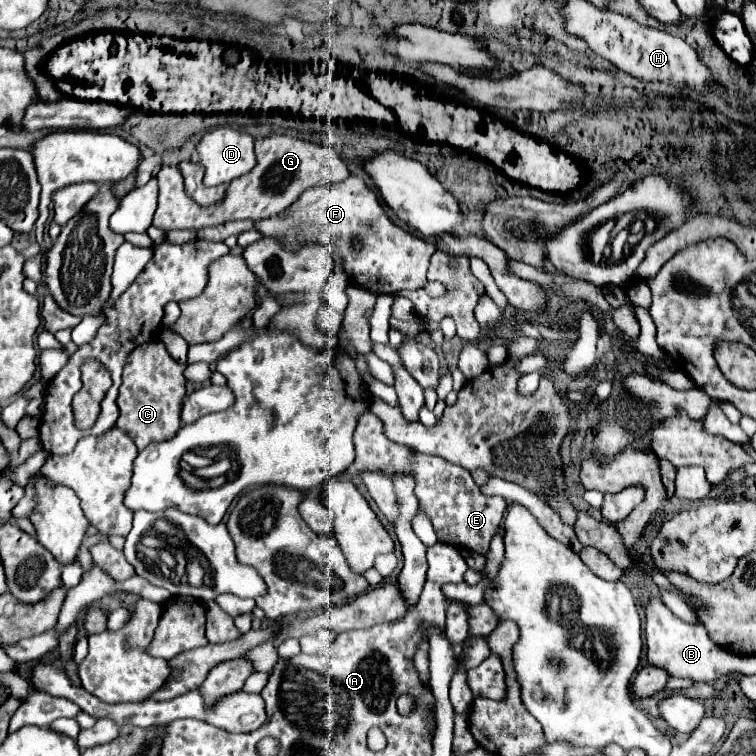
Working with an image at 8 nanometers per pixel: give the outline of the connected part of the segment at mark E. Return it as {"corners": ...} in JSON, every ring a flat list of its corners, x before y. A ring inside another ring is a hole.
{"corners":[[370,411,364,413,364,417,360,417,360,425,356,427,354,439,356,439,356,447,354,447,356,459,346,469,346,475,360,477,364,471,382,471,388,477,392,477,394,473,412,473,416,481,414,493,418,497,420,511,426,513,426,517,432,521,438,539,454,547,458,545,458,547,472,549,480,555,488,553,490,541,494,535,498,535,500,521,507,510,505,499,480,493,472,477,466,475,464,469,460,469,460,465,452,465,442,457,424,455,418,451,414,453,408,445,390,441,384,435,382,421]]}

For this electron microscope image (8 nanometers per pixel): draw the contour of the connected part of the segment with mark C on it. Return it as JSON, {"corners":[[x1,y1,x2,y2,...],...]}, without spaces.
{"corners":[[160,339,138,345,128,355,118,395,118,407,122,413,116,427,122,429,138,449,144,449,152,441,164,441,180,429,180,401,186,395,184,369,186,365,172,361]]}

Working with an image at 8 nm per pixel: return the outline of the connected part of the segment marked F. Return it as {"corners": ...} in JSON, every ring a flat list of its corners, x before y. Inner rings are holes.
{"corners":[[350,175,346,181,340,181,336,185,326,185,326,187,316,187,316,189,308,189,308,193,302,193,300,201,296,201,294,205,290,205,284,213,280,213,278,217,270,217,270,219,262,219,256,221,256,231,260,231,262,235,272,235,282,239,290,249,298,247,298,245,306,245,306,243,334,243,340,249,340,255,344,257,344,269,346,273,352,277,354,275,354,283,360,287,366,287,372,293,386,293,392,295,396,291,402,289,420,289,426,285,426,271,428,271,428,261,432,257,432,253,436,251,436,247,432,247,432,243,428,243,422,237,416,237,404,229,400,229,398,225,394,225,388,215,384,213,378,195,372,187,368,187,364,183,364,179],[358,235,364,245,360,253,352,253,352,237]]}

